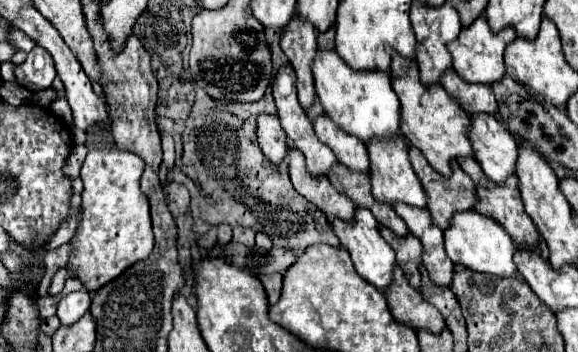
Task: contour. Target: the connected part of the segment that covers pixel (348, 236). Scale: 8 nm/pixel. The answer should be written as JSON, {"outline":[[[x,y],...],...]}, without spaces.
{"outline":[[[358,207],[354,213],[354,219],[350,223],[342,221],[342,219],[334,219],[332,229],[334,229],[336,237],[340,239],[340,243],[346,247],[346,251],[350,253],[358,275],[362,275],[368,283],[372,283],[374,287],[384,291],[392,283],[392,269],[396,265],[396,259],[394,259],[394,251],[390,249],[390,245],[382,239],[374,215],[370,211]]]}

